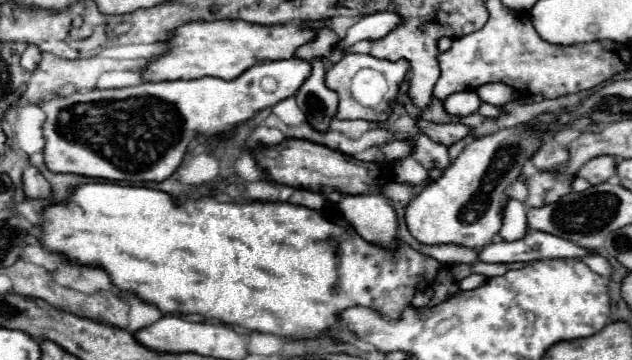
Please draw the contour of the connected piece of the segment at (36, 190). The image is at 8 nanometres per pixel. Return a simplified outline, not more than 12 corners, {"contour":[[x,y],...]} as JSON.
{"contour":[[34,165],[24,169],[22,187],[28,197],[48,197],[50,183]]}

